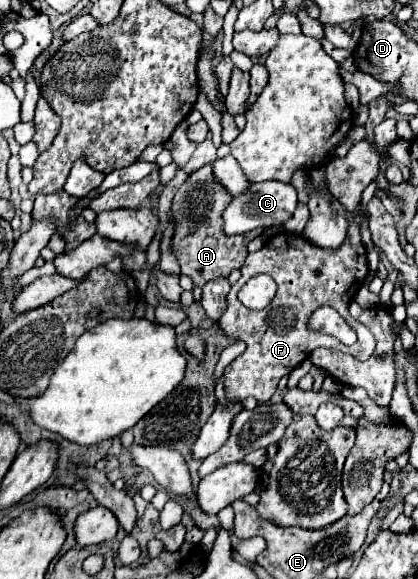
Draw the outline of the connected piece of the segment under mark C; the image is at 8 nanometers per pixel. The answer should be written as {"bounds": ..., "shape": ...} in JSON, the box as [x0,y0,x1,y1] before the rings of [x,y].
{"bounds":[223,181,297,235],"shape":[[[265,181],[265,183],[253,183],[245,193],[239,193],[231,199],[231,203],[225,207],[223,213],[223,223],[225,223],[225,233],[227,235],[237,235],[237,233],[247,233],[253,229],[273,229],[273,227],[283,227],[289,217],[293,217],[293,211],[297,207],[297,189],[291,183],[281,183],[281,181]]]}

